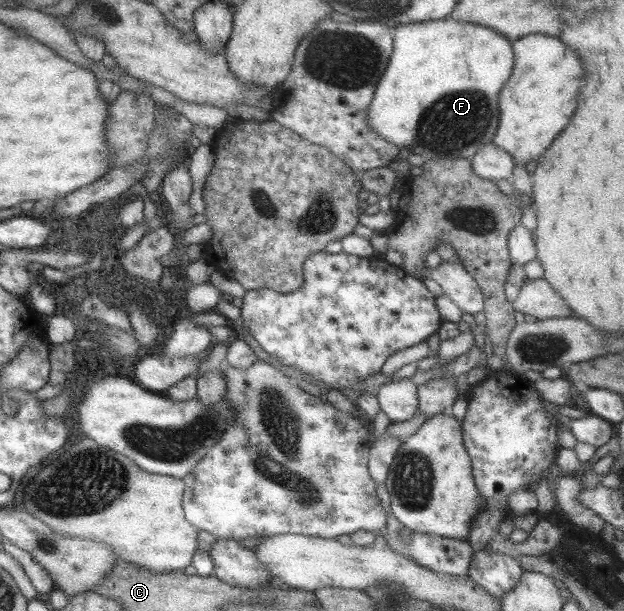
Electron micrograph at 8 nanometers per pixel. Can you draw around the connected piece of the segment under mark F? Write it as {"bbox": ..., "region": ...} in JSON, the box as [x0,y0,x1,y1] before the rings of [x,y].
{"bbox":[365,16,514,161],"region":[[[450,16],[440,20],[428,20],[422,22],[404,22],[391,27],[393,35],[393,49],[389,56],[386,68],[380,75],[378,82],[373,90],[371,101],[366,107],[365,122],[378,136],[386,142],[397,146],[398,148],[408,148],[412,154],[418,154],[423,161],[440,160],[442,158],[462,158],[470,159],[471,156],[483,145],[491,142],[491,138],[496,132],[498,126],[498,93],[504,83],[508,80],[512,67],[514,66],[514,57],[511,49],[511,41],[478,24],[462,23],[452,19]]]}

